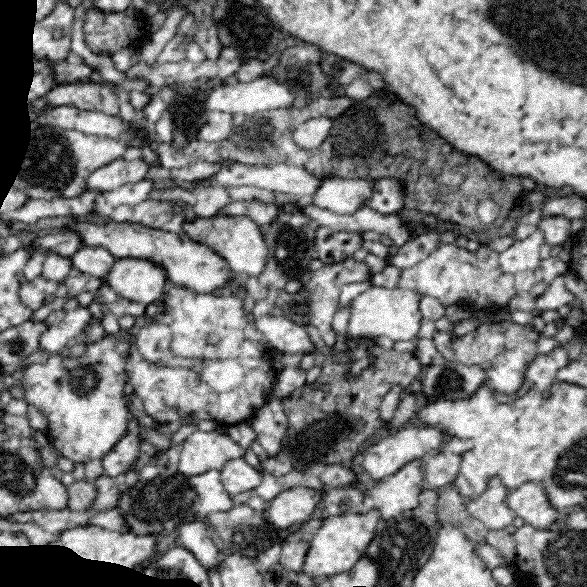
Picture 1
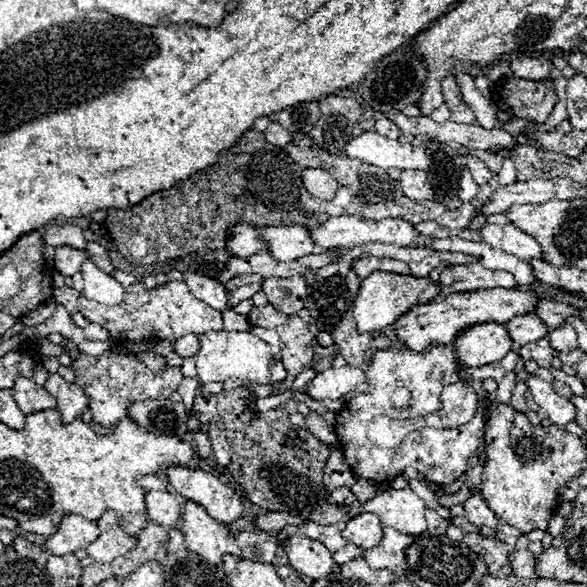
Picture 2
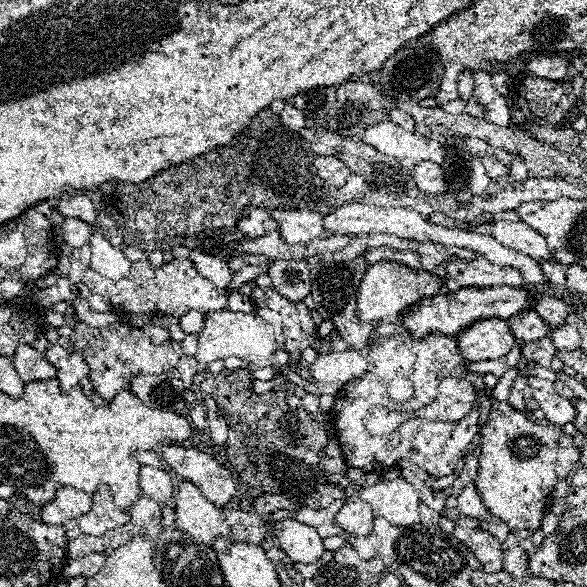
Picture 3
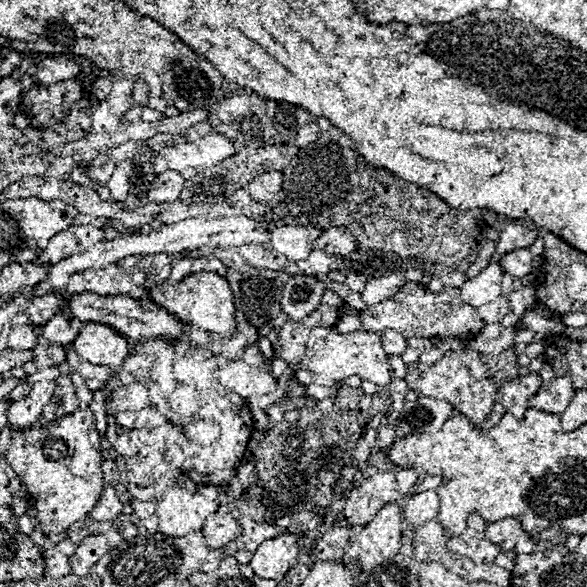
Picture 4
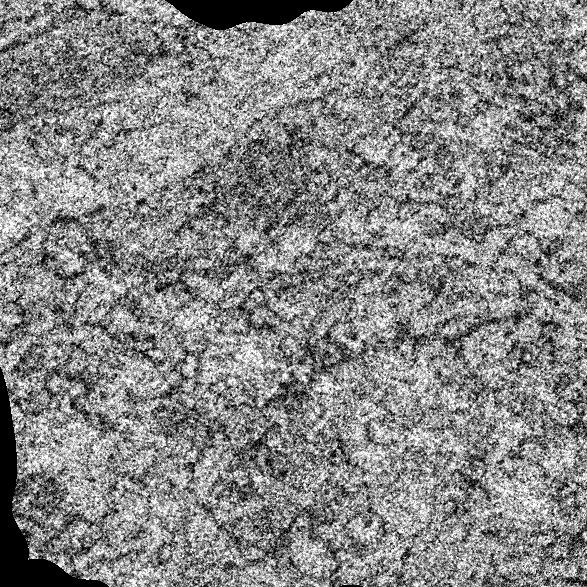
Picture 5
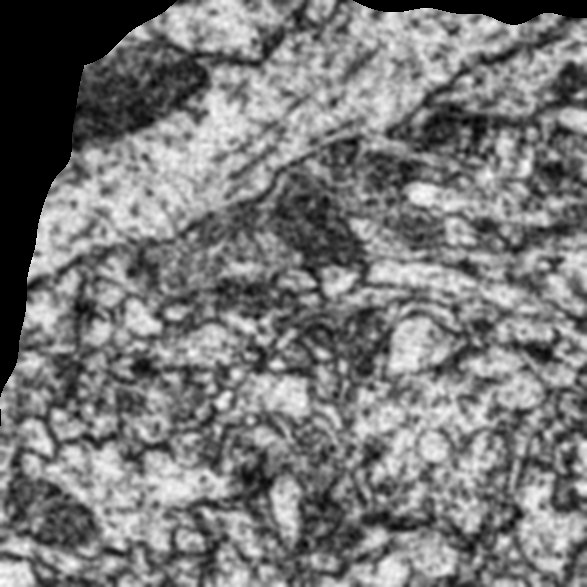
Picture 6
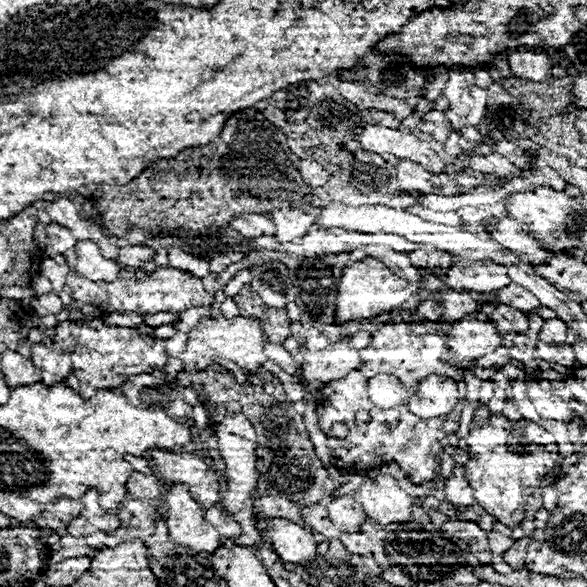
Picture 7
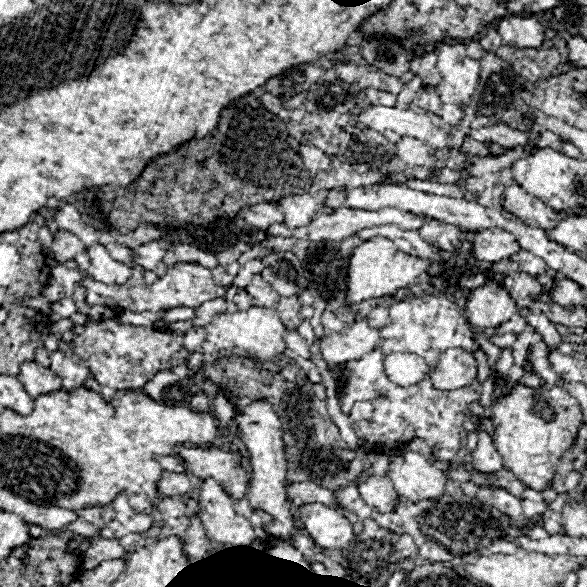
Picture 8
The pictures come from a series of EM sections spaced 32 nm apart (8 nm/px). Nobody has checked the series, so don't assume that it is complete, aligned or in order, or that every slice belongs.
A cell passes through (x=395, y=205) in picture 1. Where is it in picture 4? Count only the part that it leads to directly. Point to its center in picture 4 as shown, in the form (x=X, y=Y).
(x=336, y=242)

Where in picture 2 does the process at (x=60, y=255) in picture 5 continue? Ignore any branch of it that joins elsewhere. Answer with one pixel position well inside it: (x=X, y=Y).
(x=67, y=261)

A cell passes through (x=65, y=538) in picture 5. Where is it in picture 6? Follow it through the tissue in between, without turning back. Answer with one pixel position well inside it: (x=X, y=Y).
(x=109, y=567)

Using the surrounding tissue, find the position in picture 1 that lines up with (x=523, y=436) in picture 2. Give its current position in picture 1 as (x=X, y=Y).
(x=87, y=369)

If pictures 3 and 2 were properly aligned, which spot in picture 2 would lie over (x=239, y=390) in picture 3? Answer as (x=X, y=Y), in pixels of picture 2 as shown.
(x=240, y=409)

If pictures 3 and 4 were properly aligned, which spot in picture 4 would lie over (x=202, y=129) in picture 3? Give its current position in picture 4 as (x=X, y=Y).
(x=398, y=151)

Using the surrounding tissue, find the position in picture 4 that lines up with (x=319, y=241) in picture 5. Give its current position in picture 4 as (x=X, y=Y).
(x=267, y=241)

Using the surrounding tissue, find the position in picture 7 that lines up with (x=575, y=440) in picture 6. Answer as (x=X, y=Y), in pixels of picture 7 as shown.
(x=527, y=384)

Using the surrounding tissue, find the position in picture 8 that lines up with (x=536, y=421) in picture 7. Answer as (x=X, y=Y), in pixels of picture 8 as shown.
(x=558, y=385)

